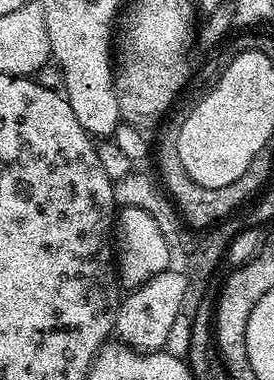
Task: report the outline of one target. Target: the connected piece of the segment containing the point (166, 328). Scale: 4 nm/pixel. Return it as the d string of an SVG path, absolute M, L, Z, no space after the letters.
M166 271L157 273L148 281L138 284L134 293L124 294L121 306L117 308L115 333L124 344L138 351L161 351L171 332L171 323L182 316L181 304L187 294L187 277L184 272Z

